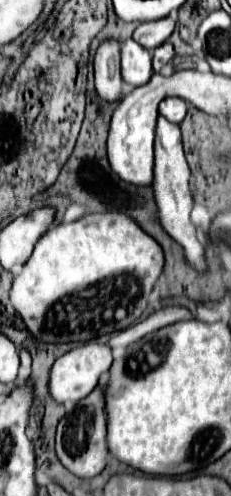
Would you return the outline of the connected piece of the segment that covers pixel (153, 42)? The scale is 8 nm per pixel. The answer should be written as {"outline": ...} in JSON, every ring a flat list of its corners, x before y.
{"outline":[[167,16,167,18,161,18,161,20,139,24,139,28,133,34,133,40,139,42,143,48,153,50,161,42,167,42,169,36,173,34,173,30,175,30,175,20,171,16]]}

